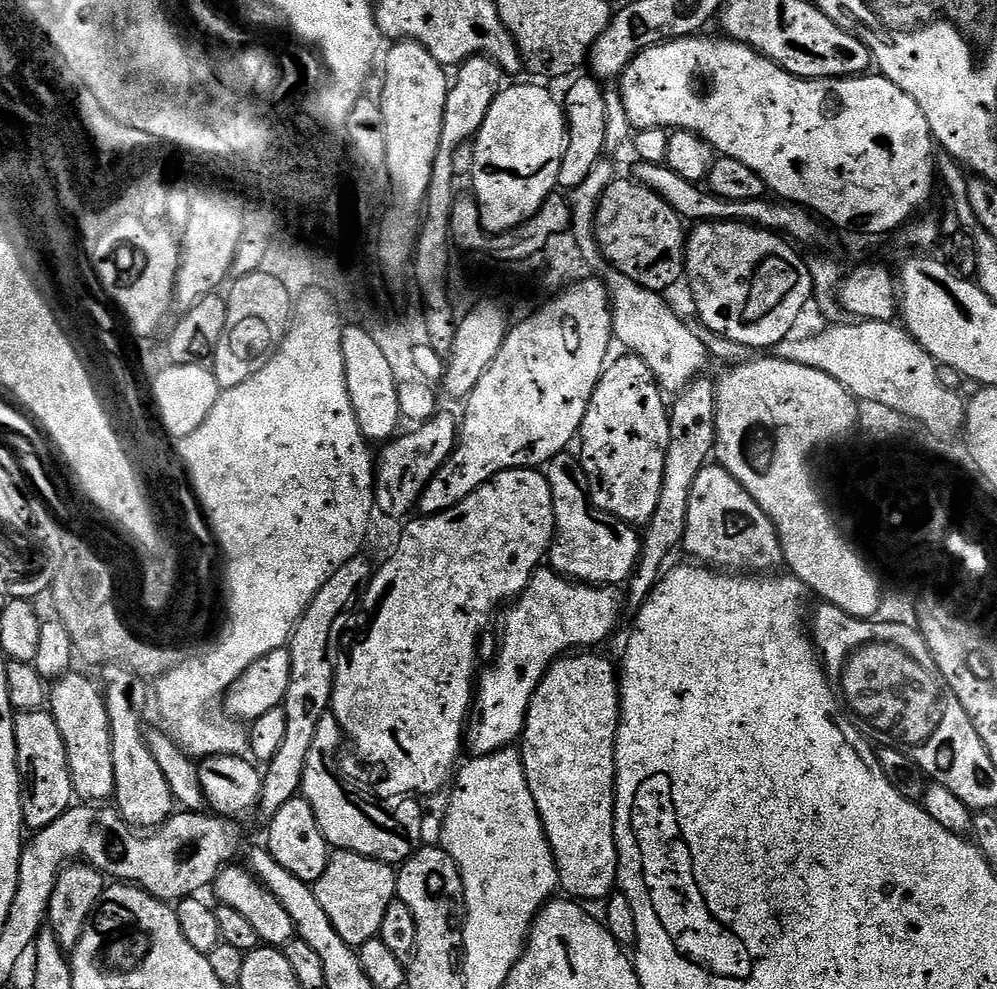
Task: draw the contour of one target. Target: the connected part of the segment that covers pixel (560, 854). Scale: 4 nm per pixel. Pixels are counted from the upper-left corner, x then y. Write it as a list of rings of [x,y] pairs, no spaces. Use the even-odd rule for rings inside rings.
[[[584,650],[579,654],[565,654],[549,666],[538,690],[534,690],[530,698],[522,743],[518,748],[524,758],[524,773],[530,794],[534,794],[534,806],[538,806],[544,833],[554,854],[560,888],[580,902],[607,901],[618,884],[616,735],[620,725],[620,681],[617,665],[594,653]]]

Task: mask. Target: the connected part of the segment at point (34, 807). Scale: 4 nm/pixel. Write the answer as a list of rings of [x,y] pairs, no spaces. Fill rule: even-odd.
[[[48,710],[17,712],[14,738],[24,798],[24,822],[29,829],[39,830],[50,826],[50,822],[57,820],[74,804],[66,742],[62,738],[62,730],[58,730],[58,722],[54,722]]]

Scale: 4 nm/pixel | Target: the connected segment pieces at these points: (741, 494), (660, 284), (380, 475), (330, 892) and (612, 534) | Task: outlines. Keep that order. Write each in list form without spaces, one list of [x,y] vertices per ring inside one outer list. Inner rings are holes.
[[[709,463],[698,478],[694,478],[686,522],[683,551],[688,551],[692,555],[689,557],[701,565],[732,574],[768,574],[784,559],[780,539],[770,518],[719,463]]]
[[[620,178],[613,179],[612,183],[608,185],[608,189],[602,194],[602,198],[598,202],[598,210],[596,211],[596,222],[594,225],[594,235],[596,238],[596,245],[600,247],[600,252],[604,256],[605,261],[615,271],[626,274],[626,278],[630,278],[634,282],[638,282],[638,286],[642,286],[651,292],[658,292],[661,294],[667,293],[667,288],[672,288],[676,283],[685,279],[686,273],[684,270],[684,245],[686,243],[686,224],[679,214],[671,208],[668,203],[661,198],[654,190],[650,190],[645,184],[636,183],[635,179],[628,178],[628,180],[620,180]]]
[[[445,408],[439,409],[429,421],[415,427],[414,432],[401,433],[387,441],[374,464],[374,504],[392,517],[405,519],[419,505],[425,486],[448,460],[459,437],[459,421]]]
[[[336,850],[329,855],[326,874],[316,880],[314,887],[322,910],[326,910],[326,918],[330,918],[342,942],[359,950],[366,942],[379,937],[386,906],[397,899],[396,873],[393,865],[362,854]]]
[[[568,450],[559,452],[546,465],[556,519],[556,534],[550,549],[551,567],[561,576],[577,582],[597,586],[623,585],[640,561],[641,533],[592,503],[584,466],[570,453]]]

